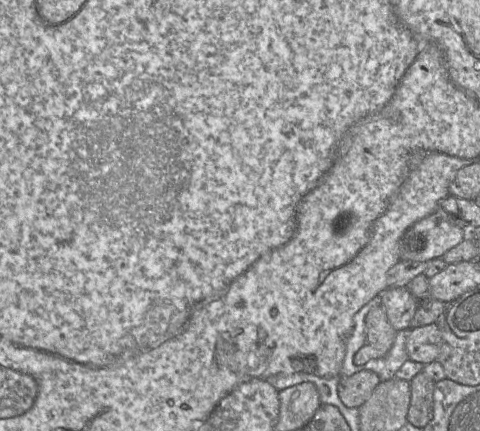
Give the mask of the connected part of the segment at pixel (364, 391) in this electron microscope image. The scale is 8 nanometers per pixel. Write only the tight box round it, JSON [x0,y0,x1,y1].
[337,370,380,408]

